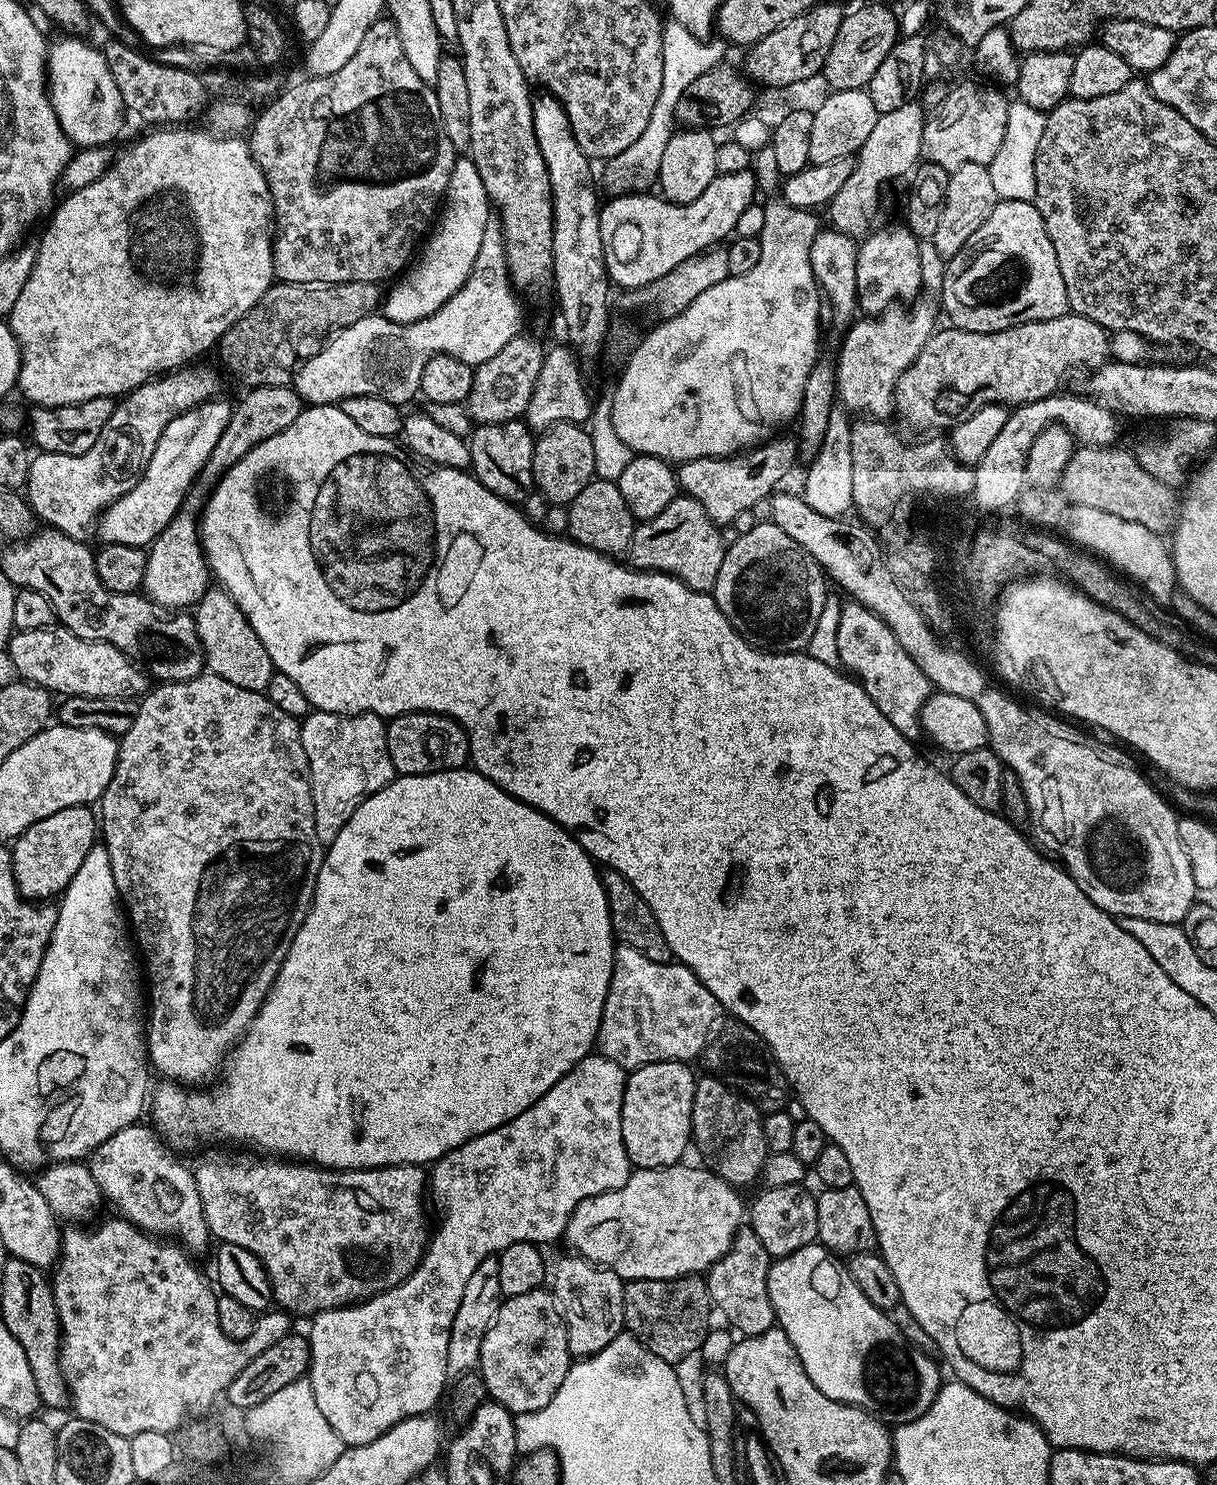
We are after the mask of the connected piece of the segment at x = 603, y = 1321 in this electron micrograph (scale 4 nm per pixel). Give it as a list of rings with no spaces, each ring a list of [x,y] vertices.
[[[568,1254],[556,1264],[556,1269],[551,1269],[550,1285],[551,1291],[556,1297],[557,1304],[562,1309],[564,1325],[566,1326],[566,1338],[568,1339],[568,1349],[573,1358],[583,1358],[593,1356],[602,1351],[619,1332],[625,1331],[624,1327],[624,1285],[625,1281],[621,1280],[614,1270],[604,1267],[603,1264],[596,1264],[588,1260],[585,1256],[579,1254]]]

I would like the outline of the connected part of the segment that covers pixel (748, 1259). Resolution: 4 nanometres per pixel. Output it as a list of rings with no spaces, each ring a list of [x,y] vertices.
[[[750,1226],[741,1227],[736,1233],[730,1250],[718,1262],[714,1262],[706,1273],[708,1299],[729,1320],[741,1337],[757,1336],[776,1324],[774,1306],[768,1293],[768,1266],[770,1257],[766,1246],[758,1242],[758,1234]]]

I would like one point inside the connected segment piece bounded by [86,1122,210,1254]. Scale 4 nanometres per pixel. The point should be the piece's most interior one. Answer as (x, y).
(136, 1171)

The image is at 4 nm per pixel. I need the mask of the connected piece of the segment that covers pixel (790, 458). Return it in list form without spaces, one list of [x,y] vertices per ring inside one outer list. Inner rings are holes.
[[[779,435],[734,456],[707,456],[683,461],[676,468],[679,491],[700,502],[716,525],[731,525],[739,513],[753,511],[759,500],[767,501],[783,485],[780,483],[784,475],[798,460],[797,437]]]

